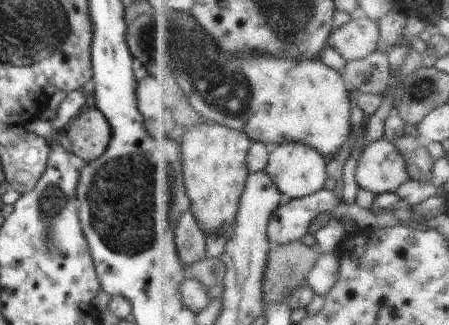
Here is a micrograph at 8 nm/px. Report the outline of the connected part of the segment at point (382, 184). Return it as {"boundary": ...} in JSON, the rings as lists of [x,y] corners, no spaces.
{"boundary":[[[385,137],[368,147],[358,167],[357,179],[362,189],[370,189],[377,195],[397,193],[412,180],[404,152]]]}

